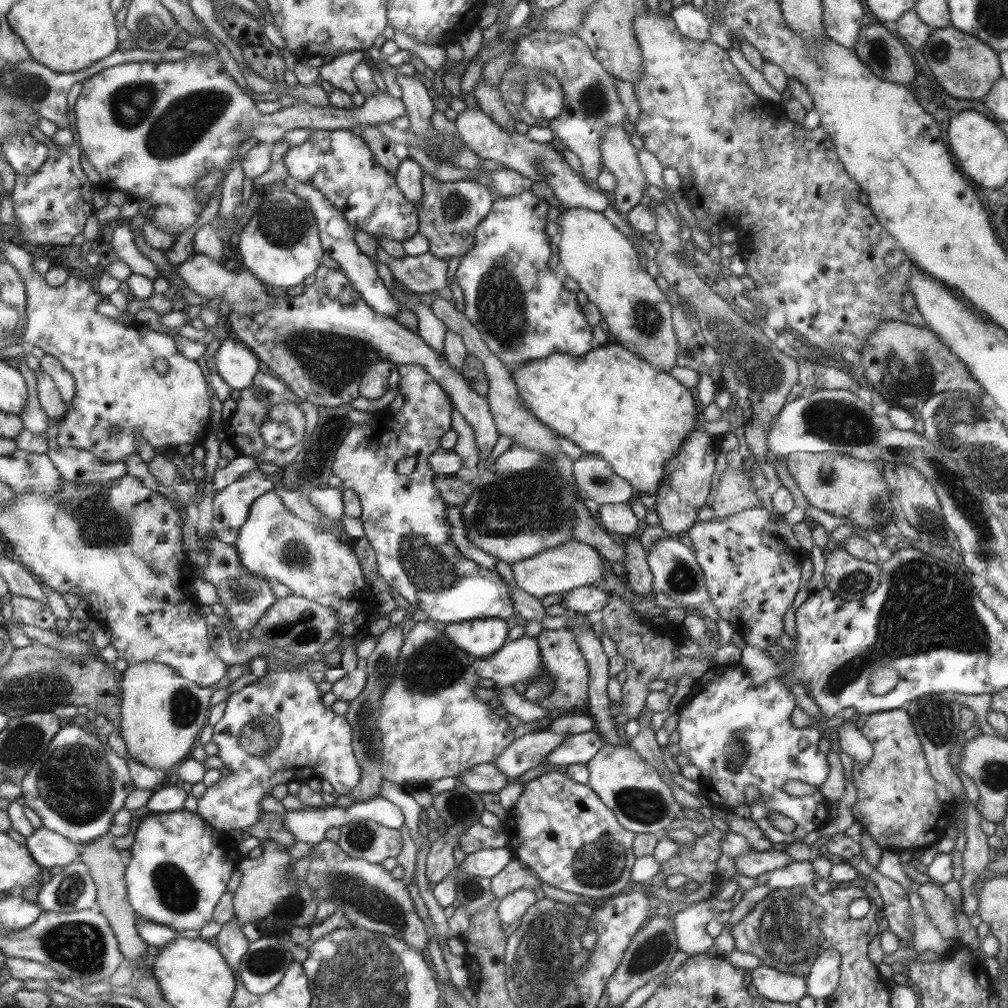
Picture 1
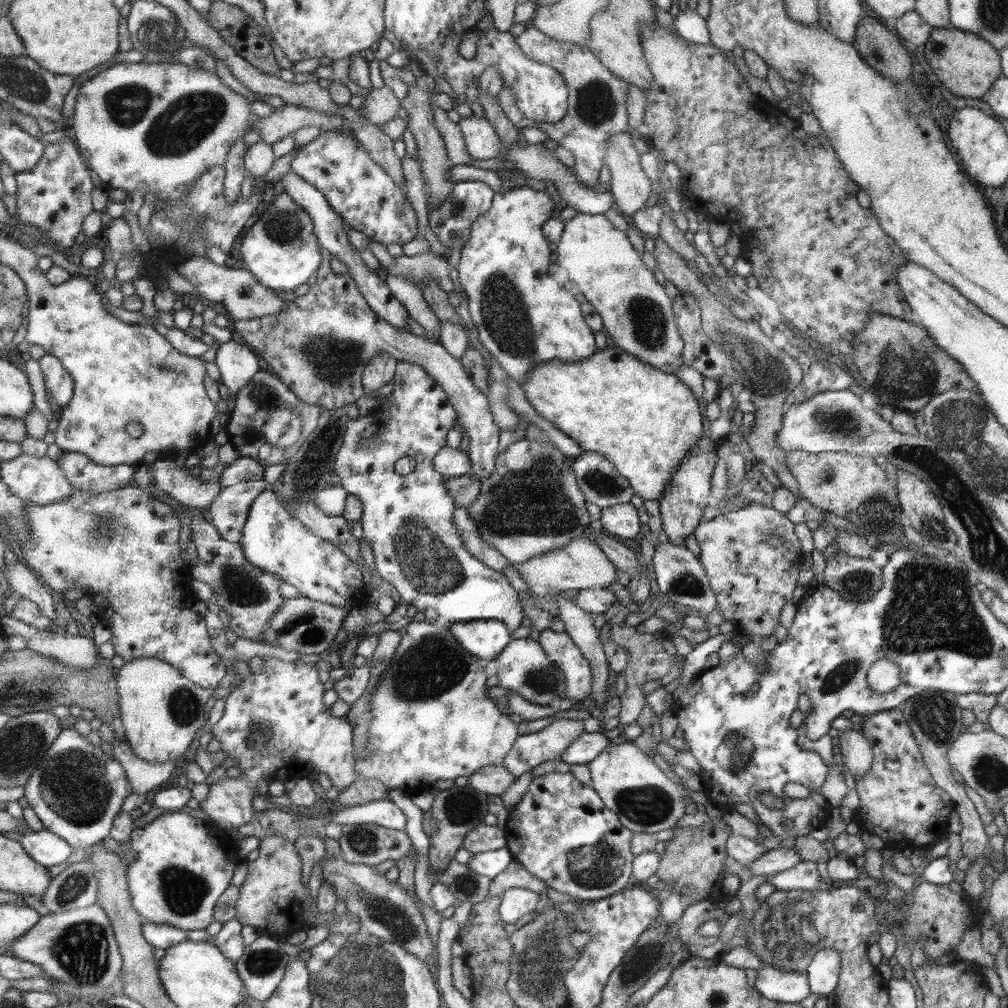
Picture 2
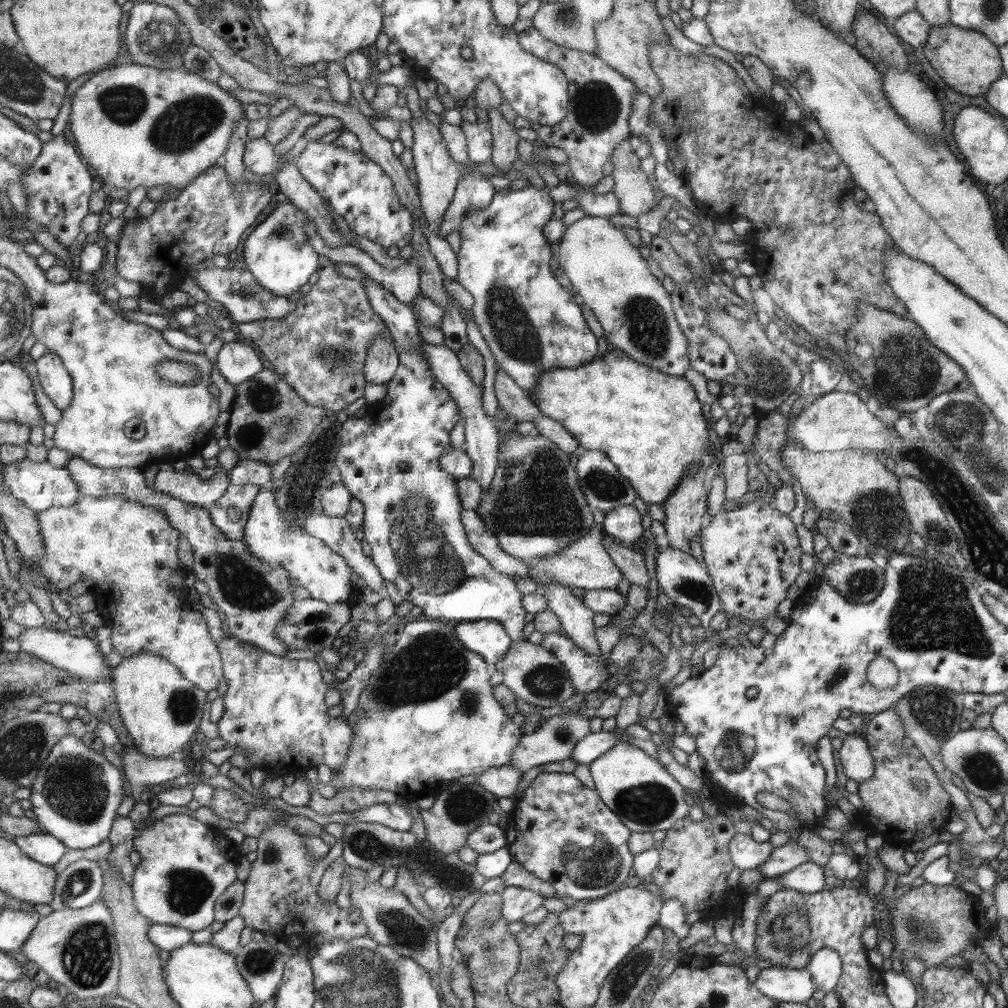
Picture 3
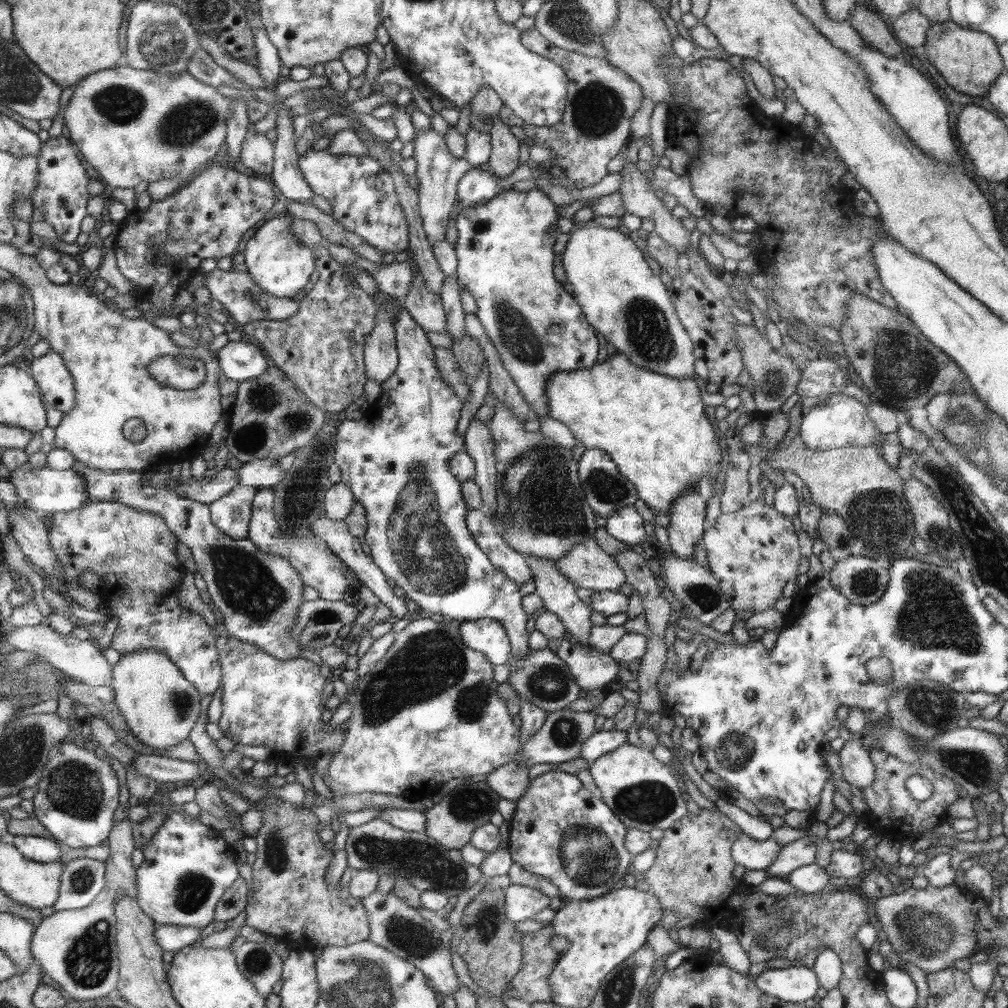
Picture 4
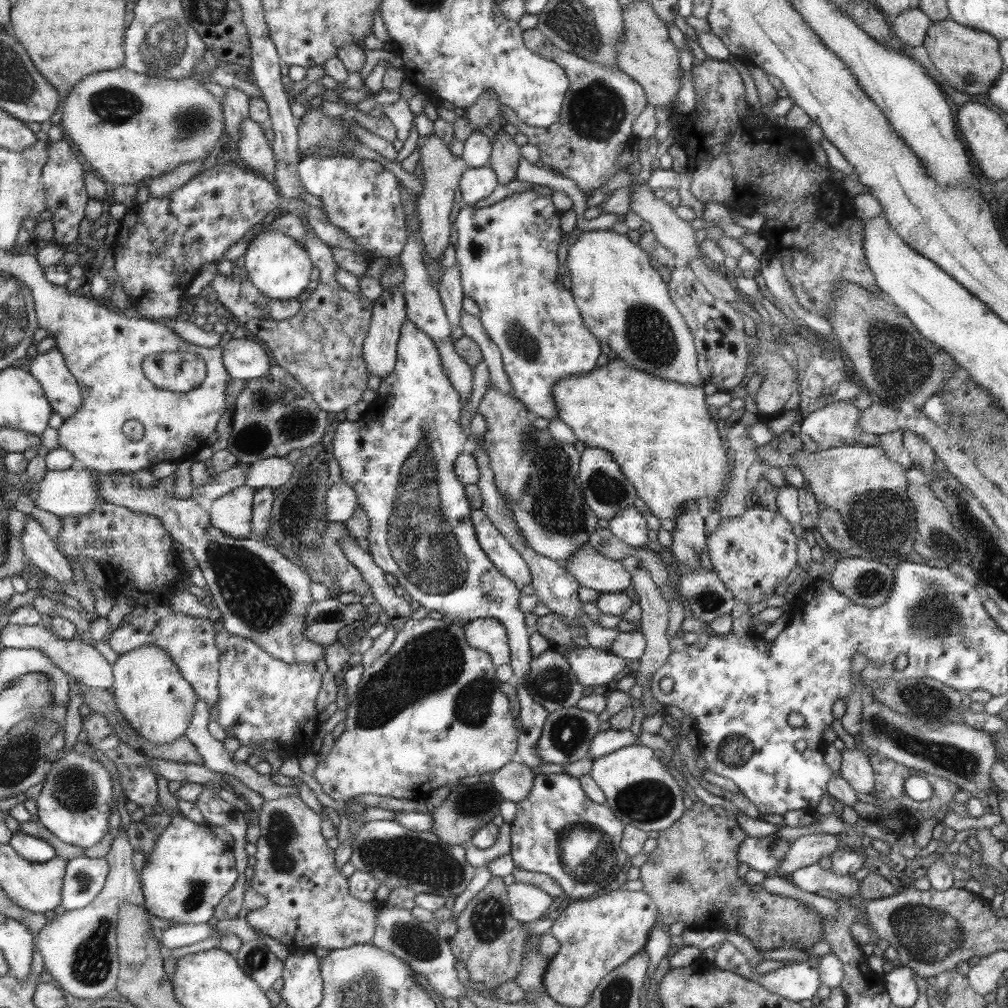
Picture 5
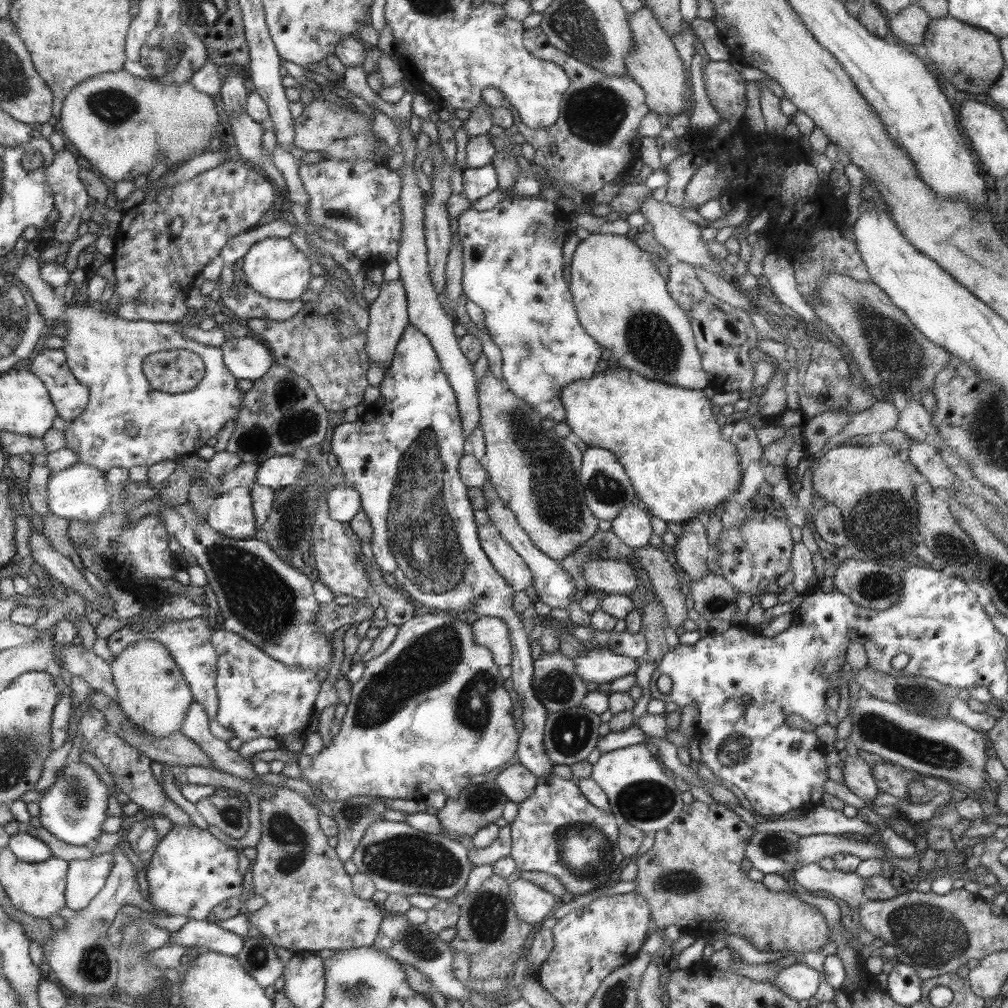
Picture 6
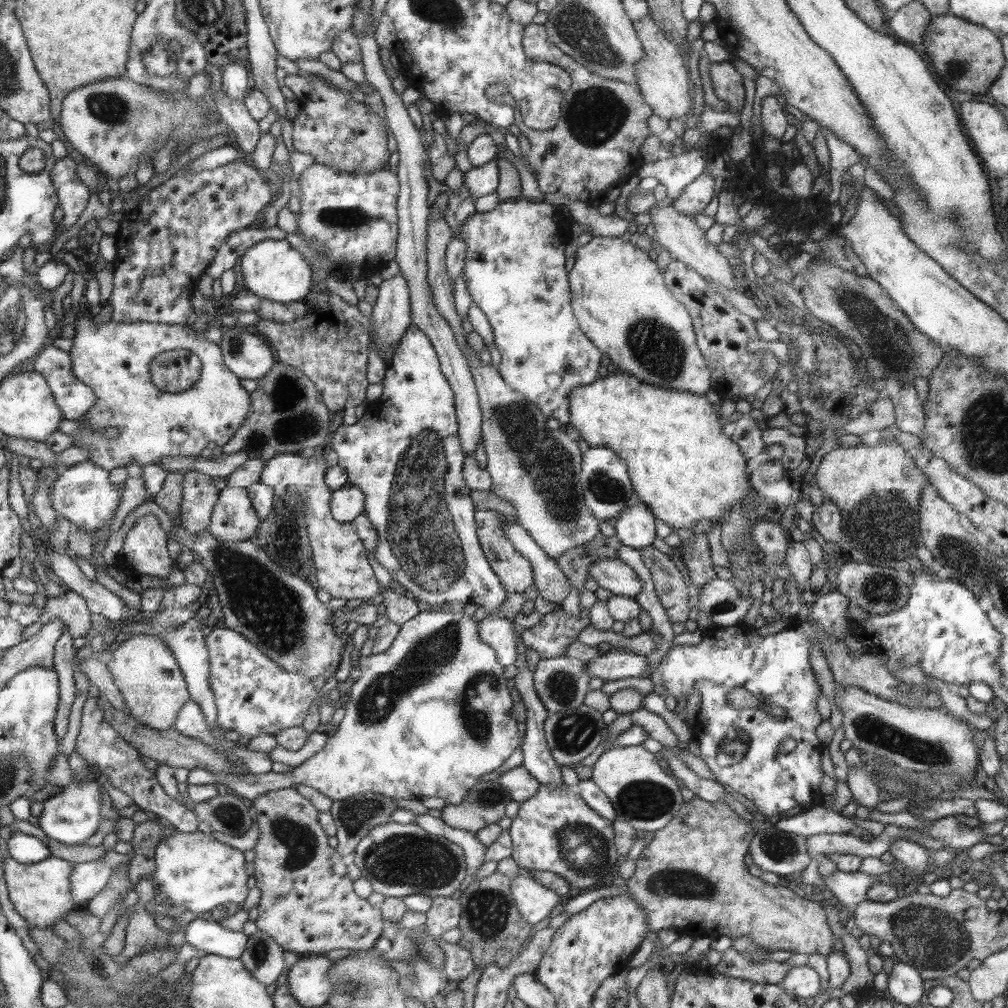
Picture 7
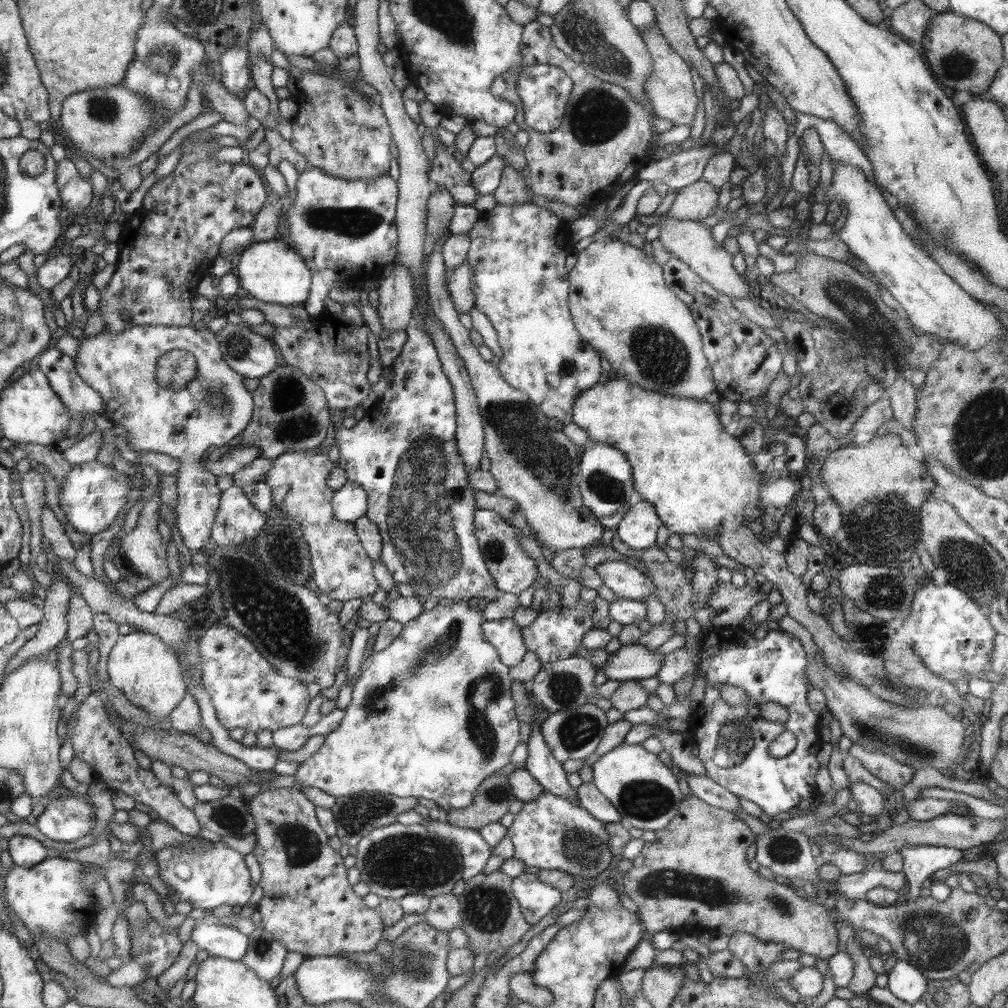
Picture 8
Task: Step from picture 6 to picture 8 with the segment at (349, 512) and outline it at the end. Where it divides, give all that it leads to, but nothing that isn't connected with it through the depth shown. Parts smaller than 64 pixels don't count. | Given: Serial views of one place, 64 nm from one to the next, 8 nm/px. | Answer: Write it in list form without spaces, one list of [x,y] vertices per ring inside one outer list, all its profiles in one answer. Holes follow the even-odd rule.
[[[347,481],[334,497],[335,518],[344,523],[353,523],[366,517],[368,493],[359,484]]]

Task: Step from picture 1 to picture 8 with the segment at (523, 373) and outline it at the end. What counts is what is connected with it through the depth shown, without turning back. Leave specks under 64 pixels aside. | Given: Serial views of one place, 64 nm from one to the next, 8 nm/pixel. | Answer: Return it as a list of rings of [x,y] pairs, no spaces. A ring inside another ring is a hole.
[[[612,375],[608,383],[596,384],[592,389],[583,391],[580,394],[575,402],[572,424],[580,426],[581,430],[586,430],[595,442],[611,444],[612,447],[616,447],[617,450],[622,451],[626,455],[628,462],[632,465],[632,475],[635,478],[636,490],[640,491],[641,500],[651,503],[655,507],[661,522],[668,528],[669,534],[683,535],[698,534],[700,532],[700,534],[704,534],[704,537],[712,537],[721,531],[722,521],[727,515],[735,516],[740,523],[749,524],[754,528],[761,522],[760,516],[763,514],[760,510],[760,500],[762,498],[760,494],[760,482],[762,482],[762,473],[752,465],[752,457],[745,452],[740,440],[737,440],[732,434],[728,434],[724,430],[724,426],[718,422],[716,410],[706,400],[694,401],[657,394]]]

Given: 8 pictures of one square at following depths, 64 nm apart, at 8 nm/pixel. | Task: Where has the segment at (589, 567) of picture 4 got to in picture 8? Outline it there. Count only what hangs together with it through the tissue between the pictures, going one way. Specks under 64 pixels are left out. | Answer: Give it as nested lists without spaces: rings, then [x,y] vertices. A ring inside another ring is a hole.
[[[608,560],[595,564],[594,569],[617,598],[642,601],[656,595],[652,579],[628,562]]]

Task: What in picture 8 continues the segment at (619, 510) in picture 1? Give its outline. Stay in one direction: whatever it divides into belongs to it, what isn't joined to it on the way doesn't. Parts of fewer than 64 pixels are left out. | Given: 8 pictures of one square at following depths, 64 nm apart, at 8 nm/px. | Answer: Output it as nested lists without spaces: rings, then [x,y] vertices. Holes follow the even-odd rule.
[[[638,500],[624,514],[616,530],[624,544],[634,550],[642,551],[643,548],[650,548],[657,544],[657,532],[661,523],[659,514],[653,505]]]

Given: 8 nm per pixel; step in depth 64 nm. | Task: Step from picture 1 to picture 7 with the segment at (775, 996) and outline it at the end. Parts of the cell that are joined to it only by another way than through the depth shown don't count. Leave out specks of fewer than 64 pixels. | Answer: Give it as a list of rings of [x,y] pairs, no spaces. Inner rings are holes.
[[[808,964],[796,966],[790,968],[790,972],[786,972],[786,976],[779,986],[796,1000],[804,998],[811,1001],[820,994],[820,976]]]

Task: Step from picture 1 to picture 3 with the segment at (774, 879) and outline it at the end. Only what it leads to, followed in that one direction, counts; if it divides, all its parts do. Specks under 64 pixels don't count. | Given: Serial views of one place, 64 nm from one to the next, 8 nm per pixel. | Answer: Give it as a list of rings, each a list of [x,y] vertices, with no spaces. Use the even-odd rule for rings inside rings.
[[[808,862],[775,879],[785,890],[815,894],[824,889],[825,878],[822,867],[814,862]]]

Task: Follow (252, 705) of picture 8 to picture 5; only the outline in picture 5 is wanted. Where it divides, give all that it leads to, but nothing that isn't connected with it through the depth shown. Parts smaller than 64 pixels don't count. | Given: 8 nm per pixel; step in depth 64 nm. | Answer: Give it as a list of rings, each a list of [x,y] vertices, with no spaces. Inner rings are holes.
[[[223,630],[216,635],[216,646],[220,648],[220,702],[218,721],[227,732],[227,736],[237,738],[241,745],[274,740],[284,748],[286,756],[299,756],[304,751],[310,752],[316,737],[324,740],[321,712],[316,708],[318,694],[322,690],[324,673],[320,673],[316,662],[288,664],[267,654],[258,644]]]

